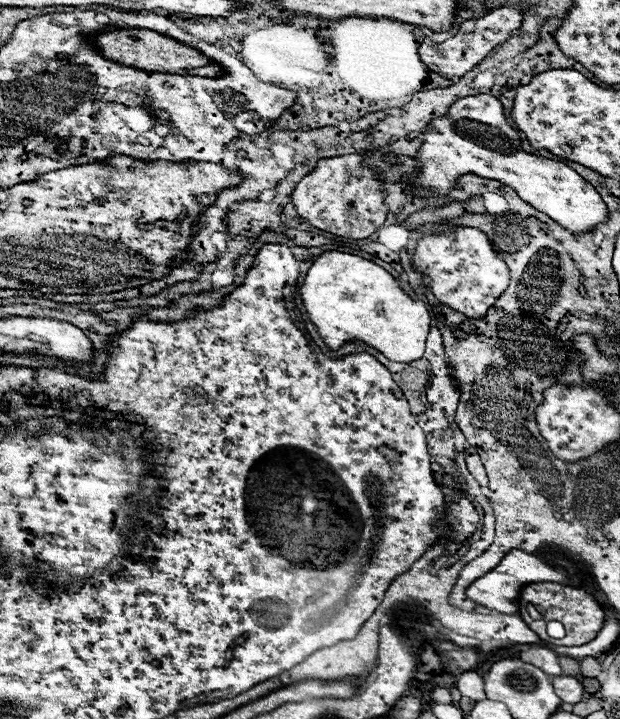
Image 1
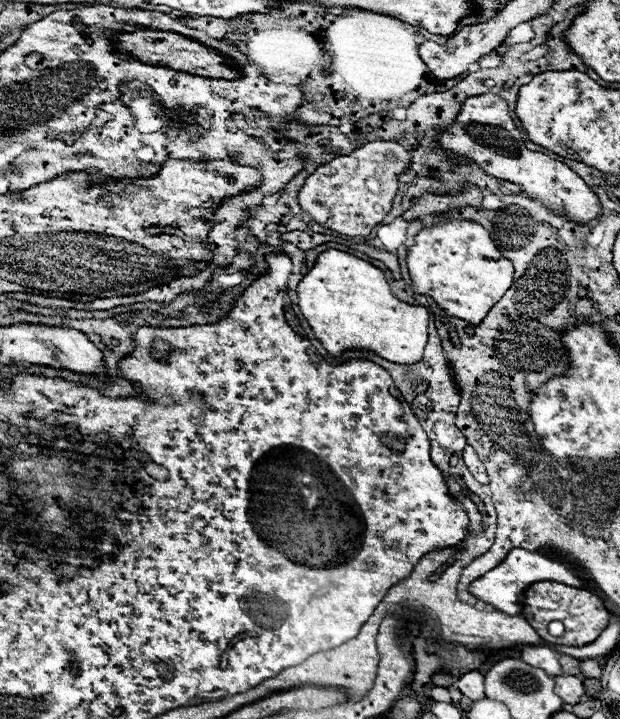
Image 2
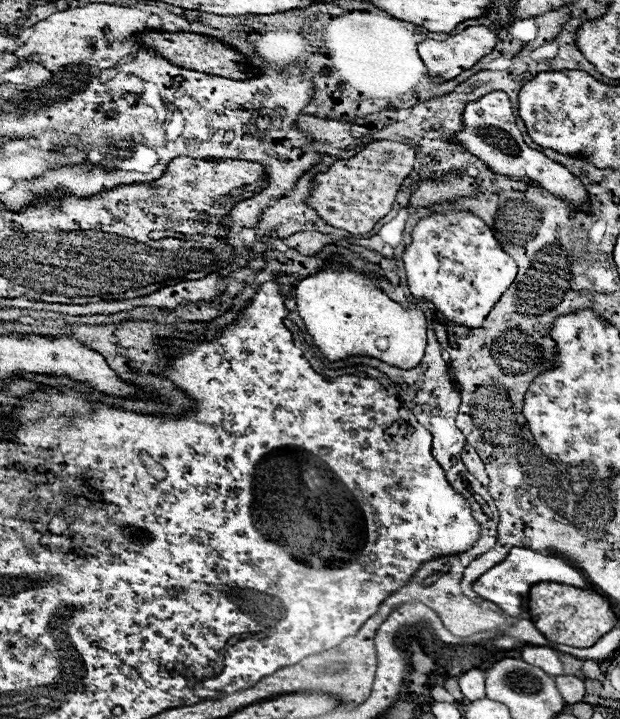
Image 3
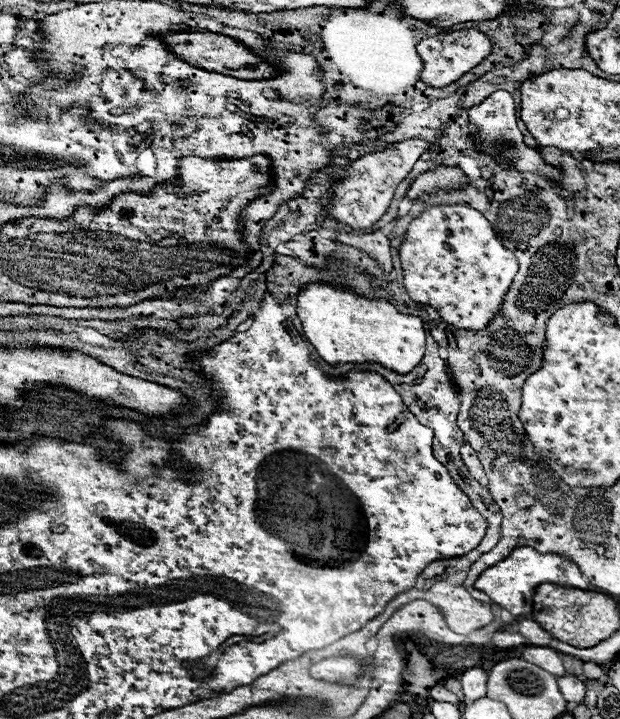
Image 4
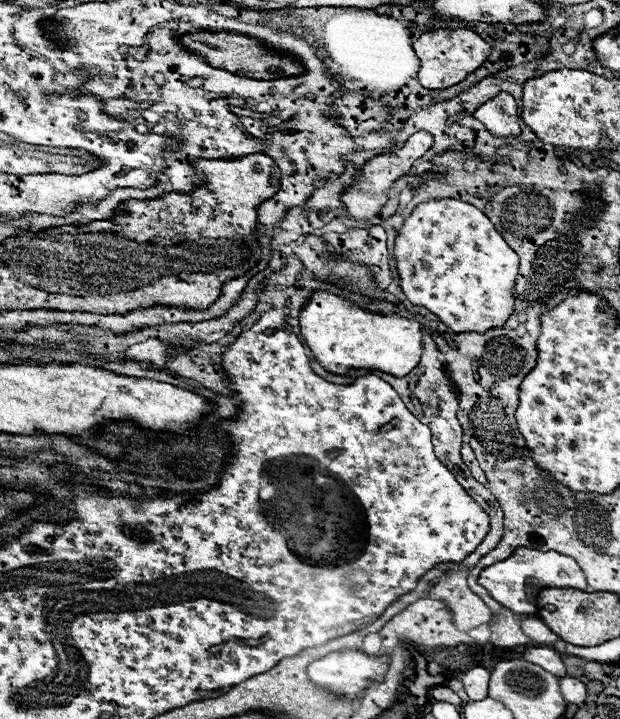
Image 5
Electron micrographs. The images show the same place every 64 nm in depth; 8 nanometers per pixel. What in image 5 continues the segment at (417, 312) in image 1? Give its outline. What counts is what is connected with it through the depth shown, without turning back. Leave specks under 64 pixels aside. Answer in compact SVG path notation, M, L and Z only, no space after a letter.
M314 292L300 310L300 328L306 344L318 362L334 374L346 374L348 368L378 368L396 376L410 374L422 356L422 334L416 320L398 314L376 314L362 310L348 298L330 292Z

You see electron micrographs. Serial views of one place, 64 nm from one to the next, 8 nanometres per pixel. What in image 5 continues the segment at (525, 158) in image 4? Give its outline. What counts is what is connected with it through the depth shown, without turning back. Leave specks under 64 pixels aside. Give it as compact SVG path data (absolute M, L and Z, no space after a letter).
M498 92L492 100L484 102L474 110L474 118L478 118L496 138L512 138L520 134L518 106L508 92Z

